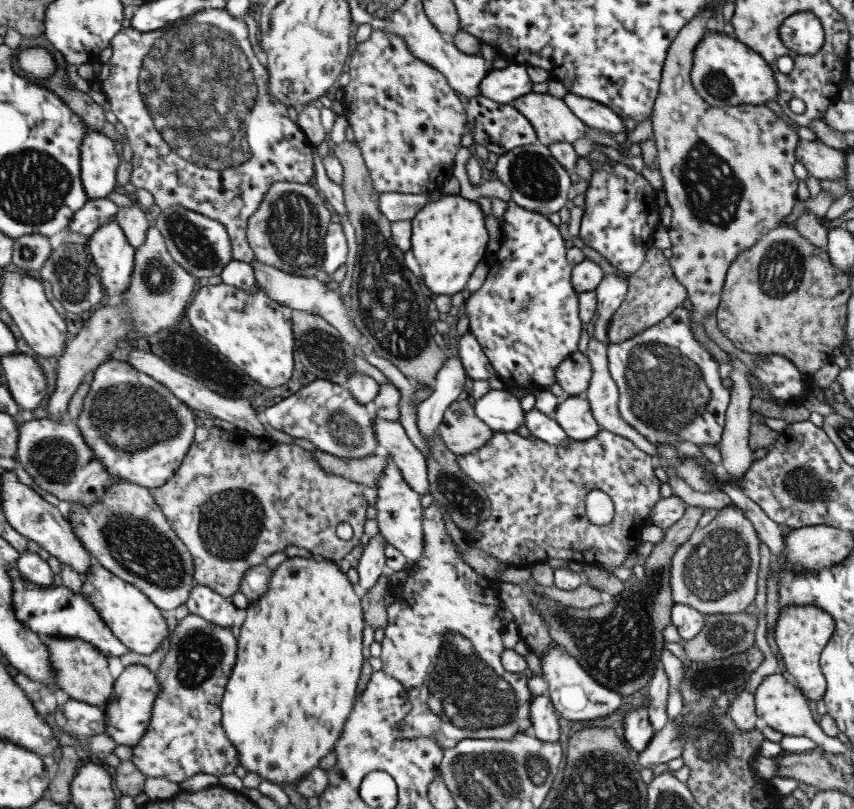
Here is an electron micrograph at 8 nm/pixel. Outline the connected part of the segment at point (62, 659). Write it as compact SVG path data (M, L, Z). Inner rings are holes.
M43 636L43 638L48 650L51 650L52 668L56 671L56 678L59 678L59 687L69 695L69 698L103 707L112 700L116 679L109 672L106 654L81 638L55 638L53 636Z

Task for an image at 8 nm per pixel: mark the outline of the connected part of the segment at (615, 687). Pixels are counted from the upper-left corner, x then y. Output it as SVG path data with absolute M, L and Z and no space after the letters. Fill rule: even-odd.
M687 505L683 516L669 529L662 530L663 538L654 544L649 556L644 559L644 579L627 580L631 584L625 585L621 594L607 603L586 609L571 608L523 586L525 598L541 613L554 644L576 658L580 667L607 690L627 696L651 680L664 644L662 631L670 624L670 608L674 603L668 581L670 561L677 546L697 529L702 513L703 508Z

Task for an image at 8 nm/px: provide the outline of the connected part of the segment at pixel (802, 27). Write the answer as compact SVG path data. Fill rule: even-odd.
M809 11L787 16L777 29L779 41L797 55L815 55L823 45L823 29L817 16Z

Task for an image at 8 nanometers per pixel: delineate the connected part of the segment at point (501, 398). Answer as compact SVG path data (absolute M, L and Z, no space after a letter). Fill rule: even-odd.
M489 388L485 394L474 400L472 407L474 415L495 432L516 432L516 428L524 424L524 412L519 406L519 398L515 398L515 396L505 390Z

